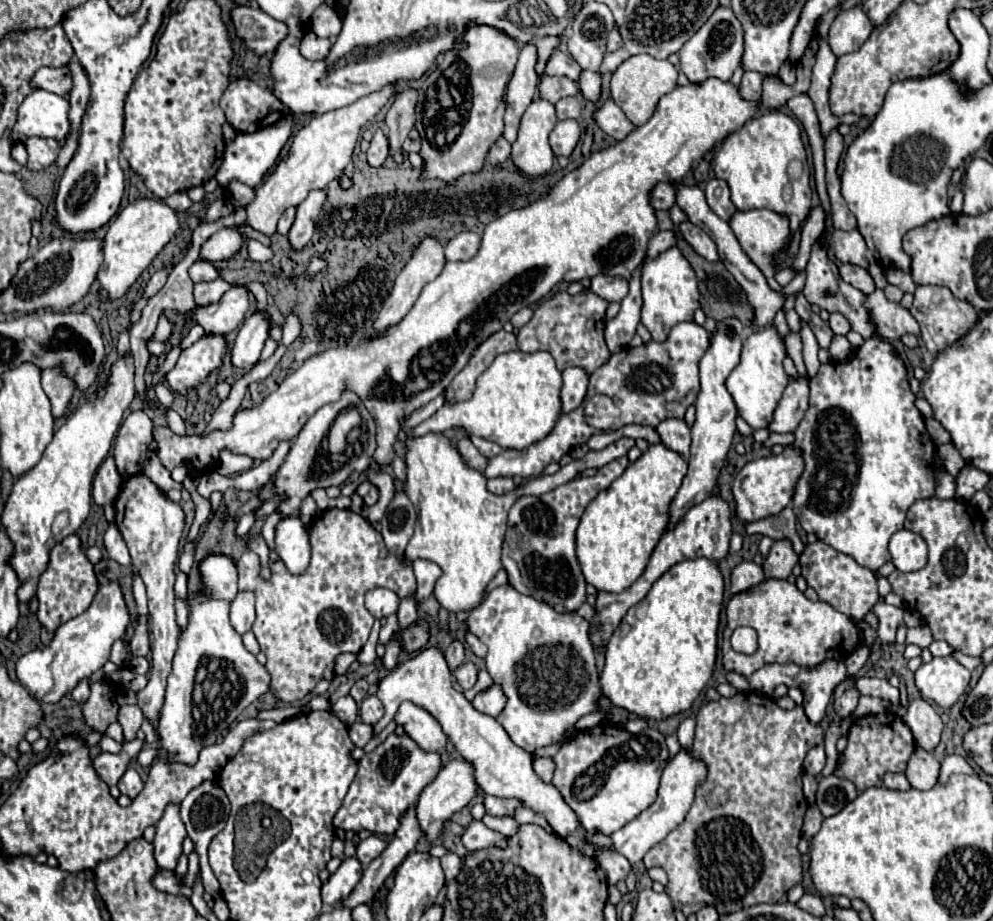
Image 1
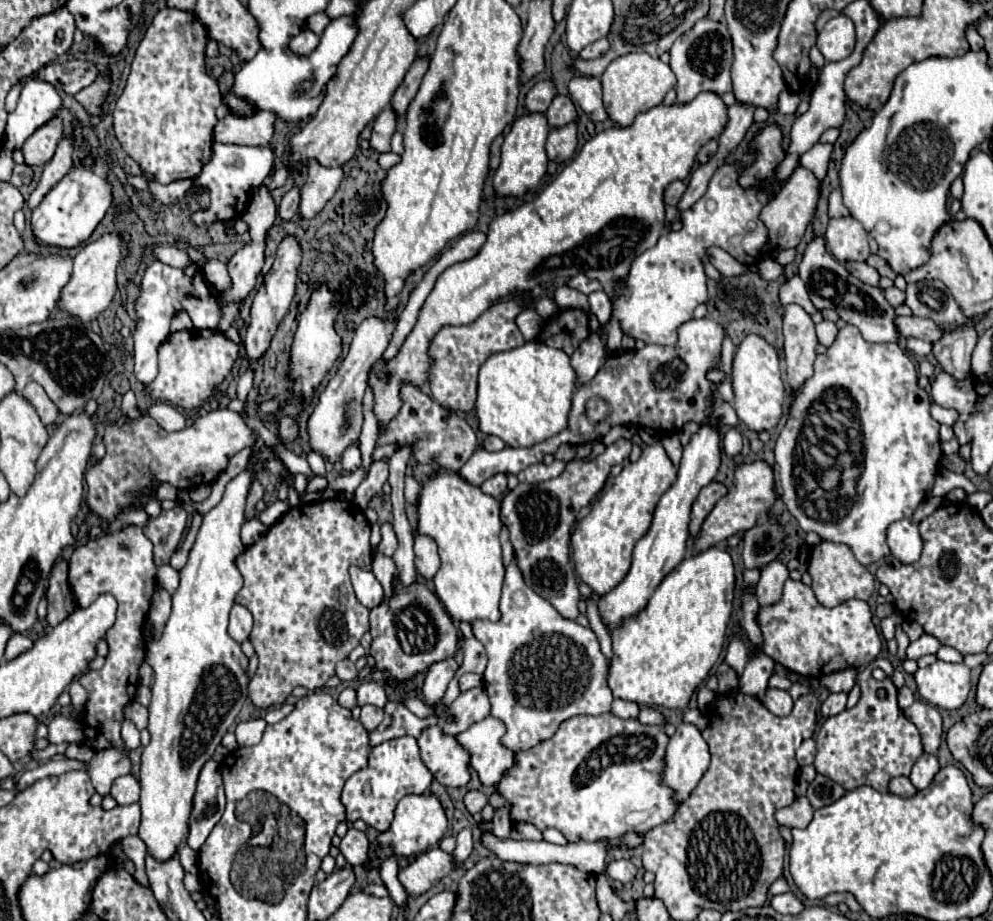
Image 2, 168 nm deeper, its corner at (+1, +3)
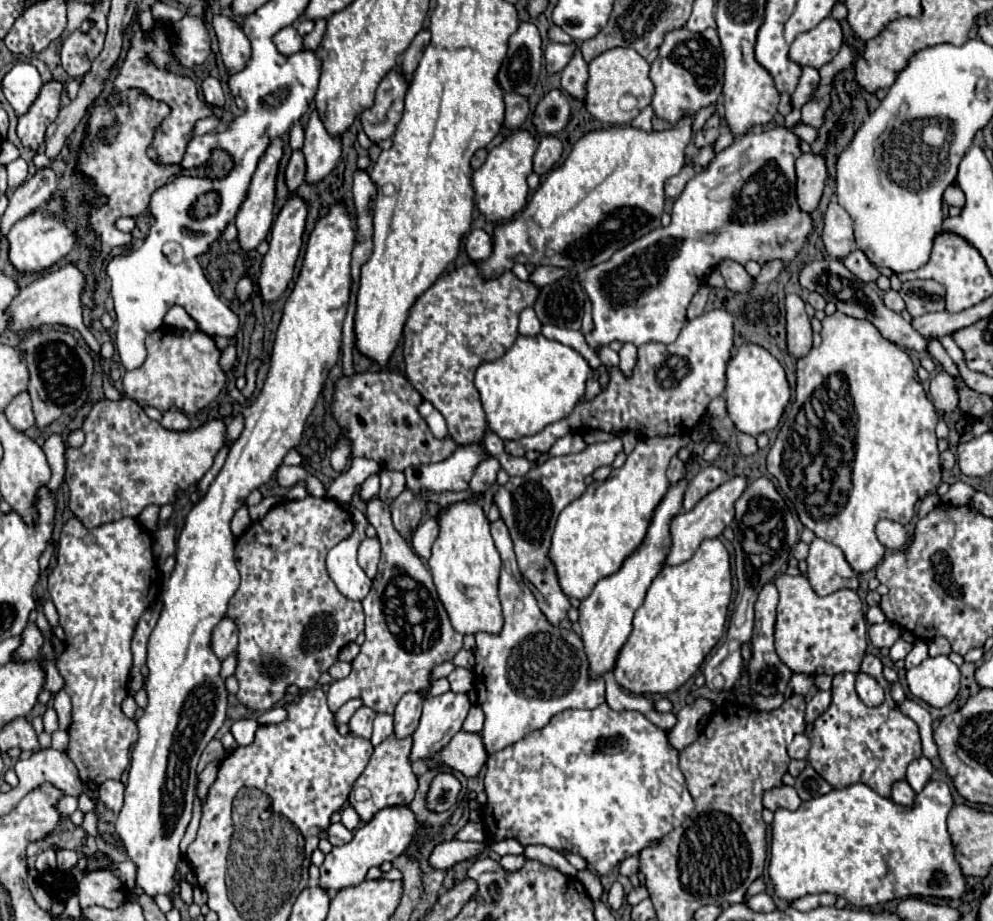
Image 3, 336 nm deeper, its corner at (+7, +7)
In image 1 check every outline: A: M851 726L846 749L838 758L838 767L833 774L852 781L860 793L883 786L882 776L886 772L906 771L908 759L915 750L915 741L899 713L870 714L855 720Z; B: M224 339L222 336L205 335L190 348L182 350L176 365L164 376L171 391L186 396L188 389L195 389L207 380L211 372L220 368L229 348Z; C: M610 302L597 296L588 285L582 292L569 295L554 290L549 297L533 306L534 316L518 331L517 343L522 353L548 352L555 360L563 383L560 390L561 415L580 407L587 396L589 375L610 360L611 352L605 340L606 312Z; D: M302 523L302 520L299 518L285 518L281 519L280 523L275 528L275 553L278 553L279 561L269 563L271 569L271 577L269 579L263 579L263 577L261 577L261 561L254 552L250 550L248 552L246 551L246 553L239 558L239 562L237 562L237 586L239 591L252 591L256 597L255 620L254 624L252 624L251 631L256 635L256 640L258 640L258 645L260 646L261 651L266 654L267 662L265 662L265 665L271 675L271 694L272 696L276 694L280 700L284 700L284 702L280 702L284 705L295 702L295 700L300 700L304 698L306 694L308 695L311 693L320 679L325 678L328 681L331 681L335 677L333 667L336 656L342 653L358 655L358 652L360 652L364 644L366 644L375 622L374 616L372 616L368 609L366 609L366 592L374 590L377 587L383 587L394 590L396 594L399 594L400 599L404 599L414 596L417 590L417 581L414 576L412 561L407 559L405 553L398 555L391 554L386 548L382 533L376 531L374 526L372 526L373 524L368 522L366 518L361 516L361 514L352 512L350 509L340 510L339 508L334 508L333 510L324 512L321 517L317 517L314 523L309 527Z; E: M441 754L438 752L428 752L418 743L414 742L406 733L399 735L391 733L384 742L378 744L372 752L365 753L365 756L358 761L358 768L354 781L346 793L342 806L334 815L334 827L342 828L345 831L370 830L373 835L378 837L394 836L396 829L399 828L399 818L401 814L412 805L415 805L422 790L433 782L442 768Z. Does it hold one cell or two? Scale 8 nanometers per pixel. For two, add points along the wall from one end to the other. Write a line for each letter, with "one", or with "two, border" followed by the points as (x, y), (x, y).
A: one
B: one
C: two, border (561, 373), (567, 367), (576, 366), (581, 367), (588, 375)
D: two, border (308, 527), (311, 556), (305, 572), (299, 575), (291, 573), (279, 560)
E: one

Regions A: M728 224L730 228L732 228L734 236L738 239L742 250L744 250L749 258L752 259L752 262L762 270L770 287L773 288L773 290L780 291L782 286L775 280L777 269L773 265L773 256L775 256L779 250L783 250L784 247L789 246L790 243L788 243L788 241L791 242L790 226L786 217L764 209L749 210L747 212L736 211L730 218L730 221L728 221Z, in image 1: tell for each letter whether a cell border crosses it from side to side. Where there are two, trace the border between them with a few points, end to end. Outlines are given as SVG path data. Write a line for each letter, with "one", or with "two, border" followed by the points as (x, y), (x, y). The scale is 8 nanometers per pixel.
A: one

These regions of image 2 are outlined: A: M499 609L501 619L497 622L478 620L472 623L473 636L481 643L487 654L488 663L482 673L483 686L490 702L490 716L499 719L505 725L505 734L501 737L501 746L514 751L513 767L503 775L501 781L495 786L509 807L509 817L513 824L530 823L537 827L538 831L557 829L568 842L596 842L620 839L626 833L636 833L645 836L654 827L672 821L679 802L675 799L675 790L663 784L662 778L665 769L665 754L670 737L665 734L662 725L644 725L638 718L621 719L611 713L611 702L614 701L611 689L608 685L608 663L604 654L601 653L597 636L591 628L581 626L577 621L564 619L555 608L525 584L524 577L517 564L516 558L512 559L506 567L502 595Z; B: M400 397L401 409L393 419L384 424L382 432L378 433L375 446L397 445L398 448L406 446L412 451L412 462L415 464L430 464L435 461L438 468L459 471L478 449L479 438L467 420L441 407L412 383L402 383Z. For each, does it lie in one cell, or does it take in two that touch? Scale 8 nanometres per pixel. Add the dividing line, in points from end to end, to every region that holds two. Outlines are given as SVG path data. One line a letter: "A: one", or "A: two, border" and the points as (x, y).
A: two, border (609, 712), (598, 715), (574, 714), (569, 716), (547, 738), (526, 749), (514, 752)
B: one

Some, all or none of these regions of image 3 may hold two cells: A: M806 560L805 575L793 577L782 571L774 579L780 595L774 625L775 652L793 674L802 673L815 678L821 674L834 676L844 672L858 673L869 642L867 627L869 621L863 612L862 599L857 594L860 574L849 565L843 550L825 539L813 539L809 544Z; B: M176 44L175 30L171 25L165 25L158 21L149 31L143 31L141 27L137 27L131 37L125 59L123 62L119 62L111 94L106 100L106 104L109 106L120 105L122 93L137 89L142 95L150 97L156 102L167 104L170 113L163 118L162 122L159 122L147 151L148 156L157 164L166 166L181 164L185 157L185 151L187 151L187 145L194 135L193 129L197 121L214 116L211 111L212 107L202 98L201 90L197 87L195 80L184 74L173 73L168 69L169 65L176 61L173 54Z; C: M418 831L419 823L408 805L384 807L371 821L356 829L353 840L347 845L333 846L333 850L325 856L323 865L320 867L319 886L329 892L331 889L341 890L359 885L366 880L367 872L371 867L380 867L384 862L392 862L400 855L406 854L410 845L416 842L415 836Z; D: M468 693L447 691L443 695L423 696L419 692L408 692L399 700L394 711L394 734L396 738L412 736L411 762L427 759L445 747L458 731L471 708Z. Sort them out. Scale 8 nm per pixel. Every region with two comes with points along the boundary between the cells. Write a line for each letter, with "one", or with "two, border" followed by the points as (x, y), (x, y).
A: two, border (805, 574), (810, 586), (820, 596), (825, 596), (841, 588), (850, 588), (856, 591)
B: one
C: one
D: two, border (426, 696), (422, 702), (418, 725), (411, 733), (412, 735)

